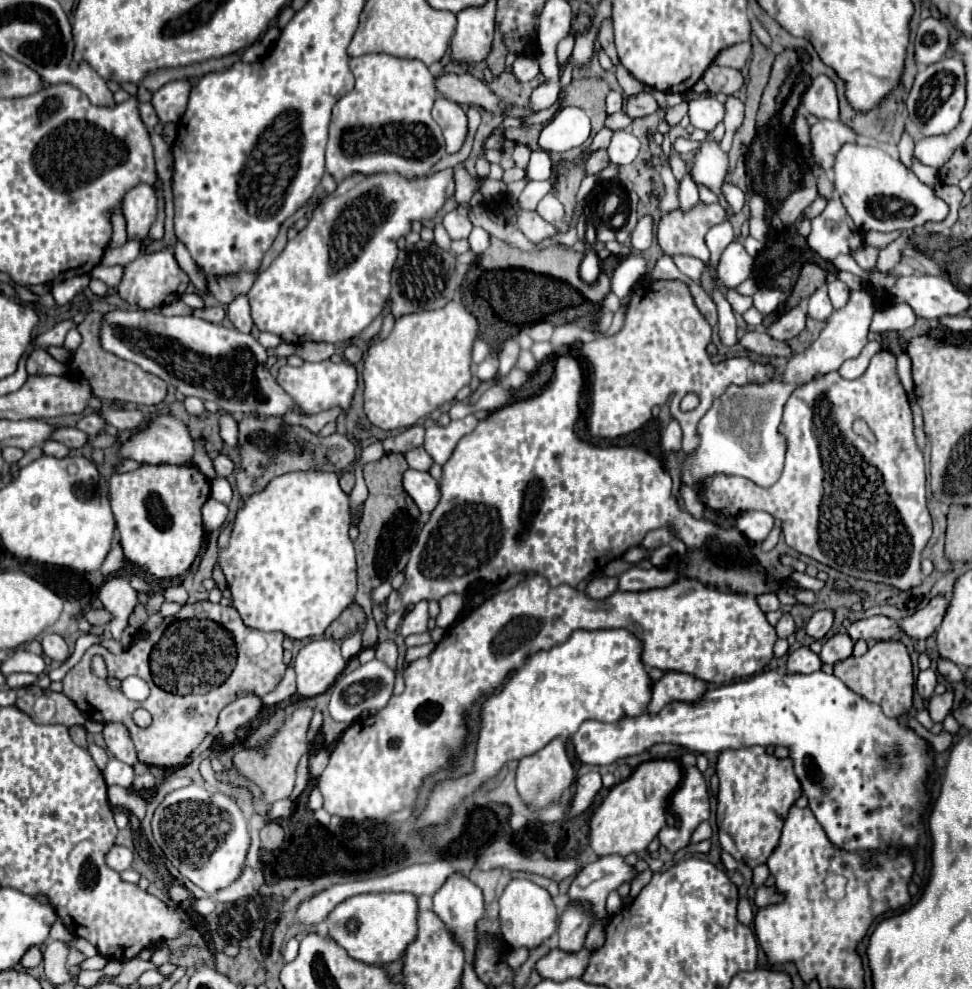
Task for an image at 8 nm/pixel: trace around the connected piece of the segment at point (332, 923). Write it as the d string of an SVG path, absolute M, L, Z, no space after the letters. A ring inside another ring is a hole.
M407 892L357 894L341 902L327 916L329 938L335 940L351 958L365 964L387 964L397 960L417 934L417 898Z

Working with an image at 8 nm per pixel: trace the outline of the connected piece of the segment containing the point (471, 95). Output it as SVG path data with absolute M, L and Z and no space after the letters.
M441 72L435 78L435 88L447 100L457 102L457 104L467 104L467 106L477 106L477 108L481 106L491 112L505 110L501 100L489 90L489 86L467 72L465 74Z

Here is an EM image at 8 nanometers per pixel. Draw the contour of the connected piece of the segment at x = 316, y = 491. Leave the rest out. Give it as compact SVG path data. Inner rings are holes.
M299 470L299 472L287 472L281 476L275 476L261 492L255 492L243 500L243 504L237 512L237 518L233 522L231 540L229 540L227 548L223 548L219 552L219 566L227 578L227 586L233 594L233 606L241 614L241 620L245 622L245 626L257 628L257 630L267 630L267 632L279 630L293 640L315 638L315 636L325 634L327 626L339 618L339 614L353 602L355 592L357 592L357 564L355 564L355 548L349 538L349 526L351 526L349 514L351 514L349 500L347 500L347 494L343 492L343 488L339 486L339 476L335 472L323 472L323 470L305 470L305 472Z

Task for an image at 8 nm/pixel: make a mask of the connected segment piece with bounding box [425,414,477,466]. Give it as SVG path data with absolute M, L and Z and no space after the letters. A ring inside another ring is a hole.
M473 414L465 416L463 420L455 420L449 426L429 426L425 428L425 450L431 458L435 458L437 464L445 464L457 442L469 434L477 426L477 418Z

